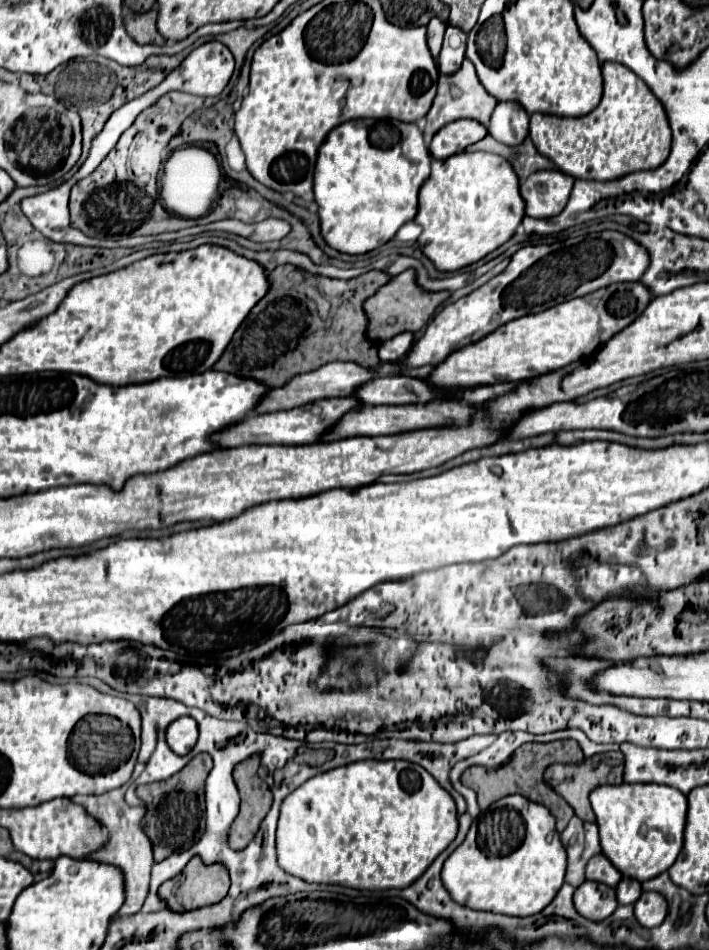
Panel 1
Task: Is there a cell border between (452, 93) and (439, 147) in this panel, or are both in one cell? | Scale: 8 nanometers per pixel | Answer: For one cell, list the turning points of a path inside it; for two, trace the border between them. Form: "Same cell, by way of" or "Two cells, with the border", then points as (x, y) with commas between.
Two cells, with the border (429, 144), (433, 136), (439, 130), (442, 130), (442, 127), (460, 119), (471, 119), (486, 126)

